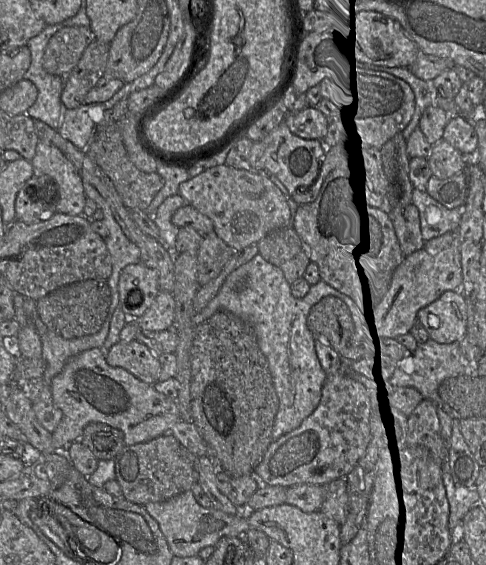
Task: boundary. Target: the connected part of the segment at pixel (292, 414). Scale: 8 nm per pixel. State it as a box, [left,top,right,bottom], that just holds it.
[195,254,341,440]

